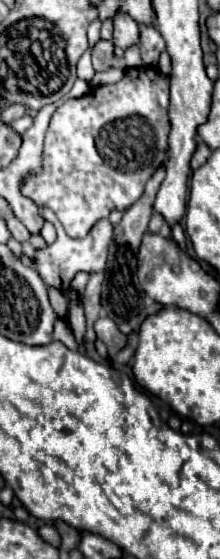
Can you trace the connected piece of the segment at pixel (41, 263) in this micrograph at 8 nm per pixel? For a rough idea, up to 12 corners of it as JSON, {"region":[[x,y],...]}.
{"region":[[56,214],[54,244],[38,250],[36,270],[62,292],[76,272],[102,272],[112,224],[100,220],[86,238],[70,238]]}

